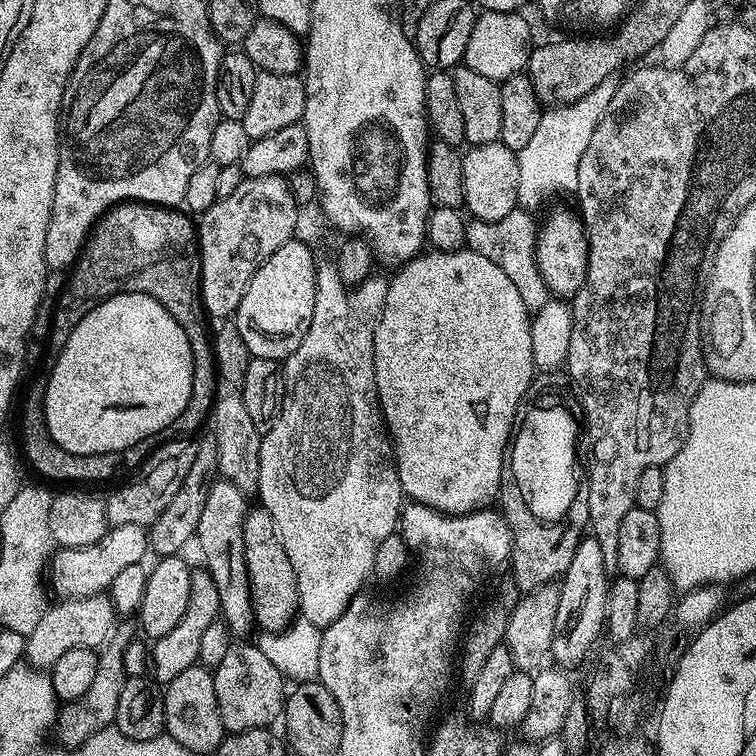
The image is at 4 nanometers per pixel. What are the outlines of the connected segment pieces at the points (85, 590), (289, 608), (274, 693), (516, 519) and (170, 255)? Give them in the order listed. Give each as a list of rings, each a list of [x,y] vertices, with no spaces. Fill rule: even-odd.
[[[143,524],[134,526],[109,527],[107,534],[94,546],[82,546],[81,548],[60,548],[53,551],[50,557],[50,592],[56,595],[56,598],[73,600],[79,596],[98,596],[107,593],[110,582],[114,582],[117,576],[126,566],[134,566],[141,563],[145,558],[144,552],[149,551],[148,546],[148,528]]]
[[[249,507],[246,518],[242,522],[242,542],[246,546],[246,574],[250,578],[252,591],[252,618],[260,632],[281,632],[286,630],[297,619],[300,611],[298,602],[298,582],[294,578],[294,566],[290,566],[290,557],[282,547],[282,538],[278,538],[278,529],[274,526],[274,518],[265,508]]]
[[[248,642],[233,643],[232,648],[226,650],[226,658],[222,658],[222,662],[218,662],[218,666],[212,674],[214,678],[214,694],[218,698],[218,714],[222,718],[224,731],[228,734],[275,725],[275,720],[277,723],[284,711],[286,677],[278,670],[278,666],[274,666],[274,662],[270,662],[270,658],[266,658],[266,654],[262,654],[259,643],[244,643]]]
[[[515,478],[508,480],[508,484],[500,484],[498,508],[508,528],[512,531],[512,554],[510,557],[510,569],[521,593],[527,594],[535,591],[544,584],[551,584],[563,577],[566,566],[570,566],[570,558],[574,558],[575,545],[564,546],[572,530],[571,523],[547,524],[539,528],[535,520],[528,518],[525,513],[523,501],[519,499]]]
[[[121,202],[109,208],[96,221],[76,263],[67,273],[66,280],[76,288],[76,300],[72,300],[72,304],[76,304],[76,308],[88,308],[88,300],[102,303],[100,296],[104,299],[117,296],[117,287],[123,292],[132,292],[132,280],[144,276],[144,272],[156,268],[156,264],[172,264],[172,268],[180,272],[180,260],[192,260],[192,268],[196,268],[196,261],[200,259],[197,225],[187,211],[180,210],[177,216],[176,211],[175,207],[168,206],[163,209],[164,216],[156,216],[162,212],[161,205],[143,202]]]

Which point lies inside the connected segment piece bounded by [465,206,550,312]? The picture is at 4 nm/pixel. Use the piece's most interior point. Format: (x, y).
(510, 243)

